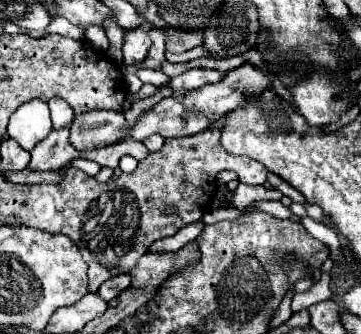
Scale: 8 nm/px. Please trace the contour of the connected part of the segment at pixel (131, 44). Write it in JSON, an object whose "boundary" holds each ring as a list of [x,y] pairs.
{"boundary":[[[141,18],[141,22],[143,22],[141,28],[125,32],[125,44],[123,44],[123,64],[125,66],[141,64],[147,56],[147,50],[151,48],[149,30],[153,26],[147,20],[143,20],[143,18]]]}

